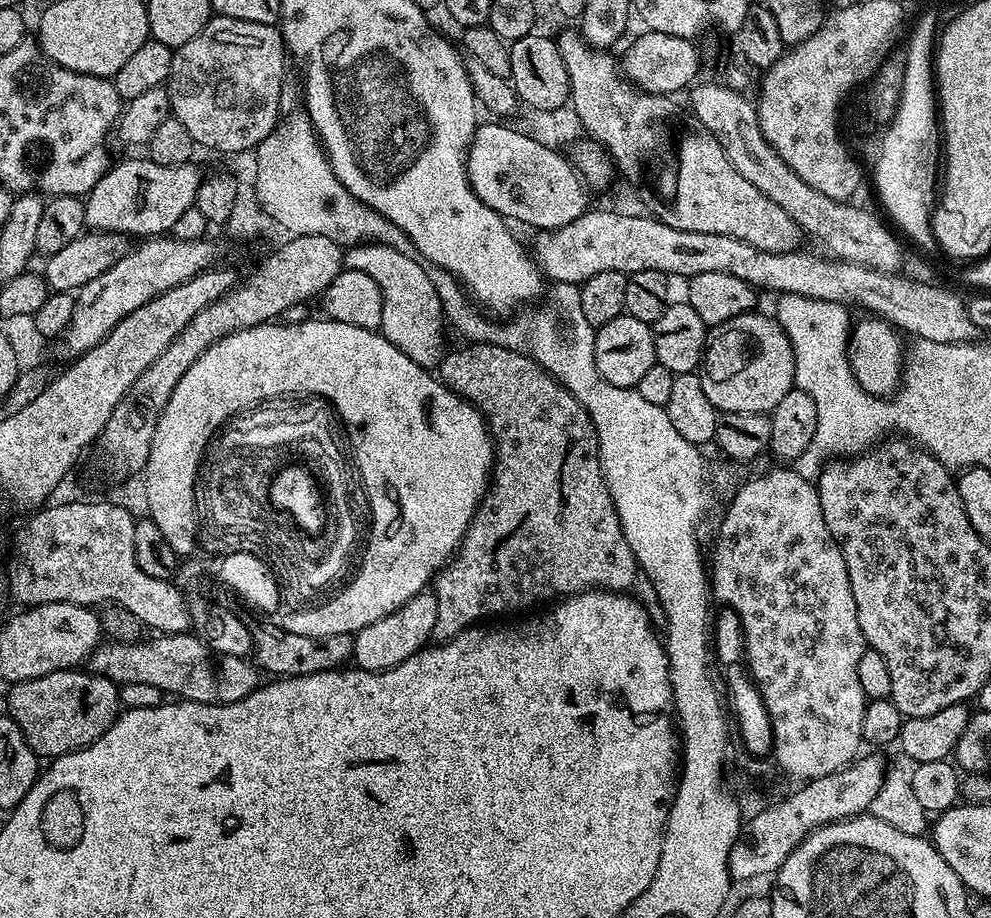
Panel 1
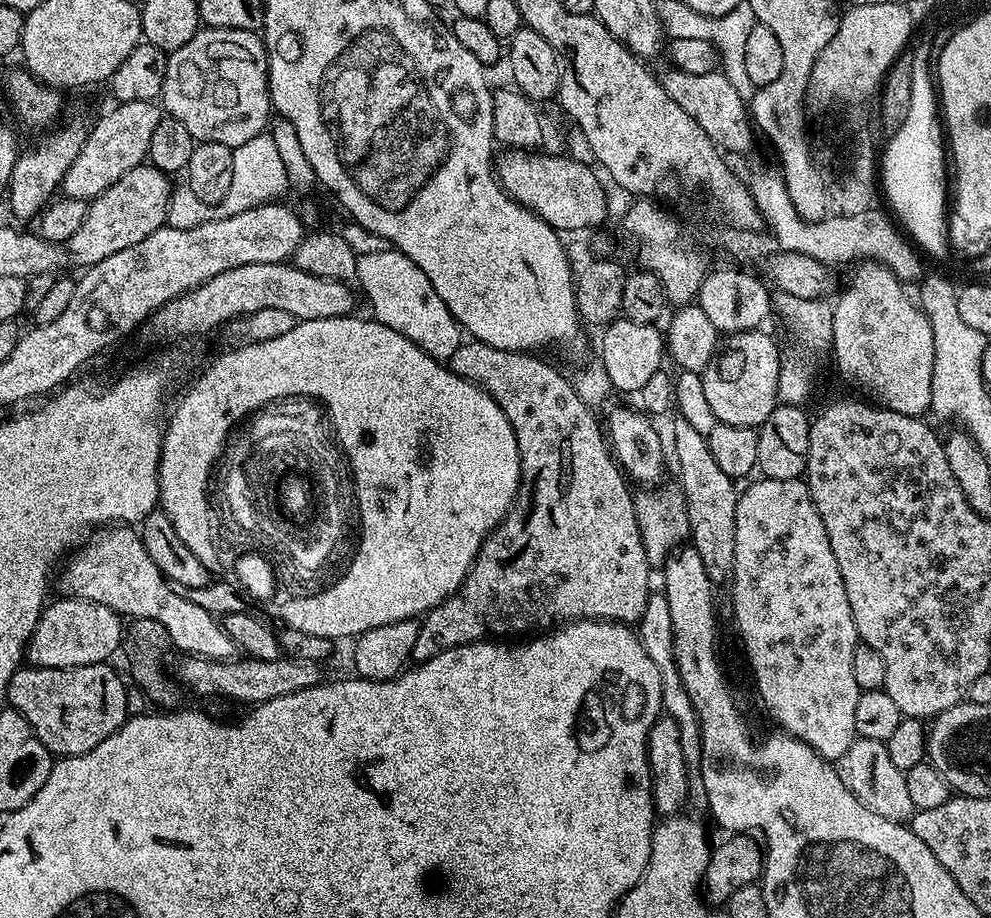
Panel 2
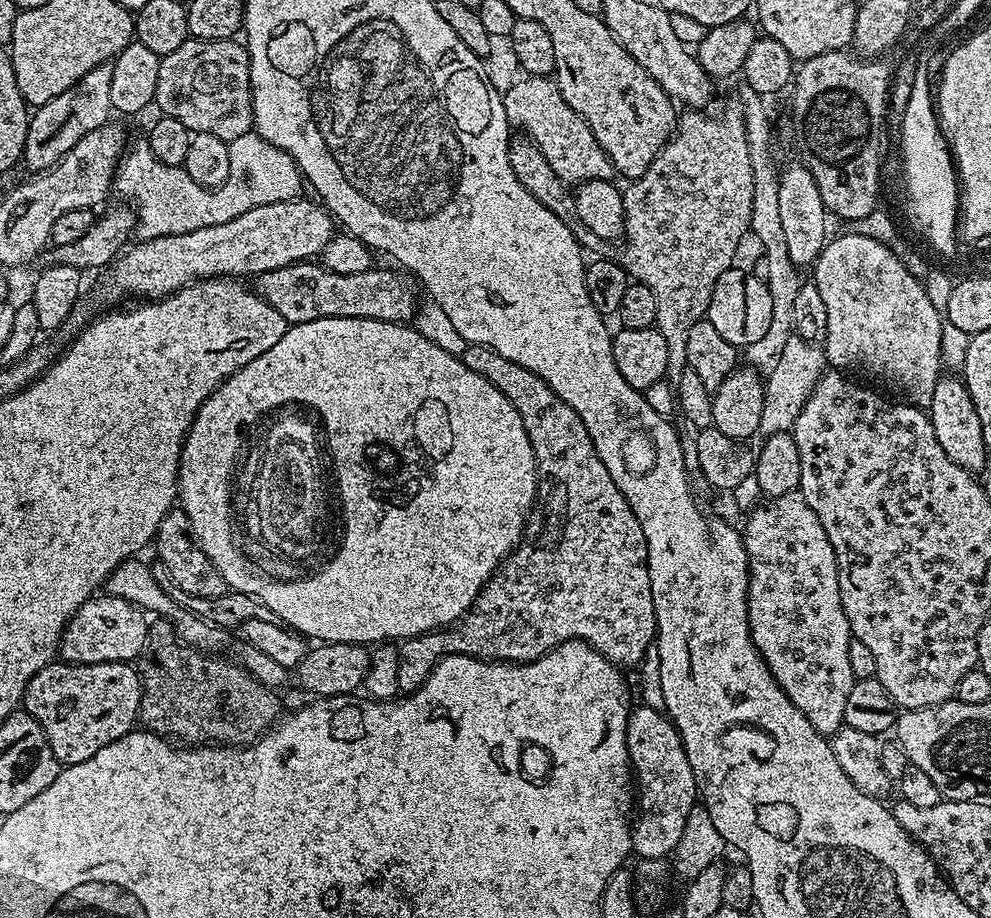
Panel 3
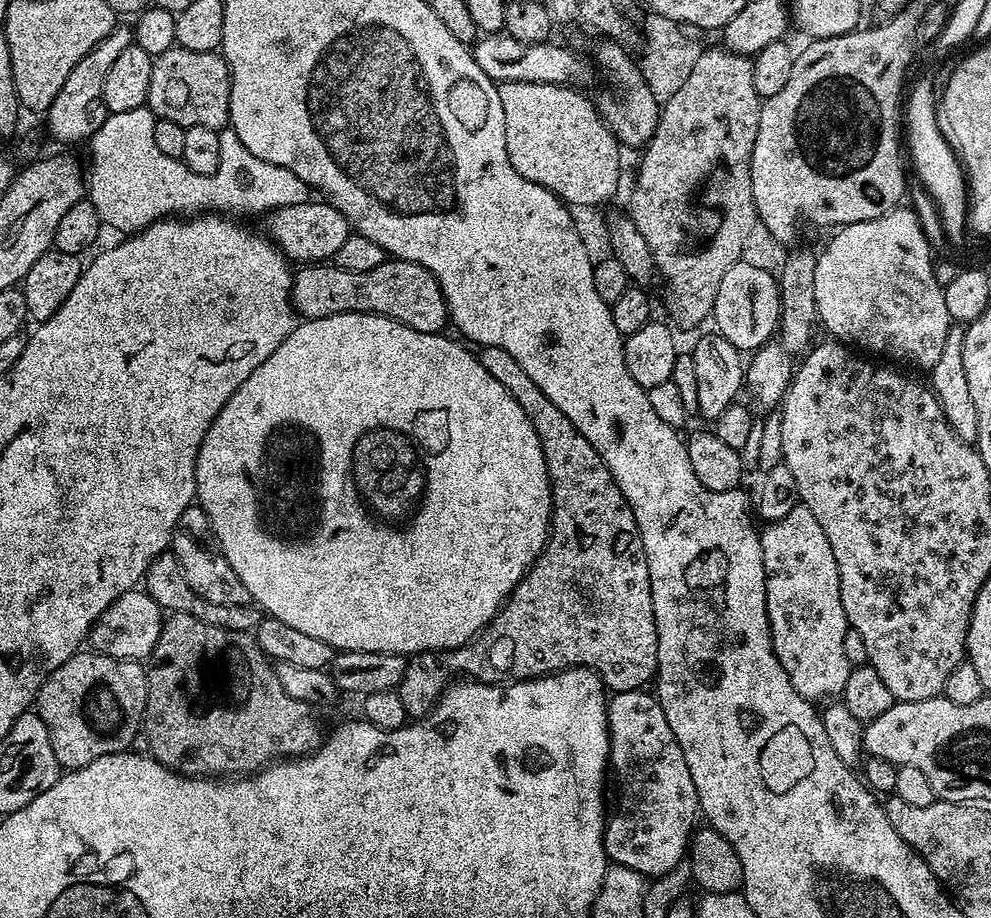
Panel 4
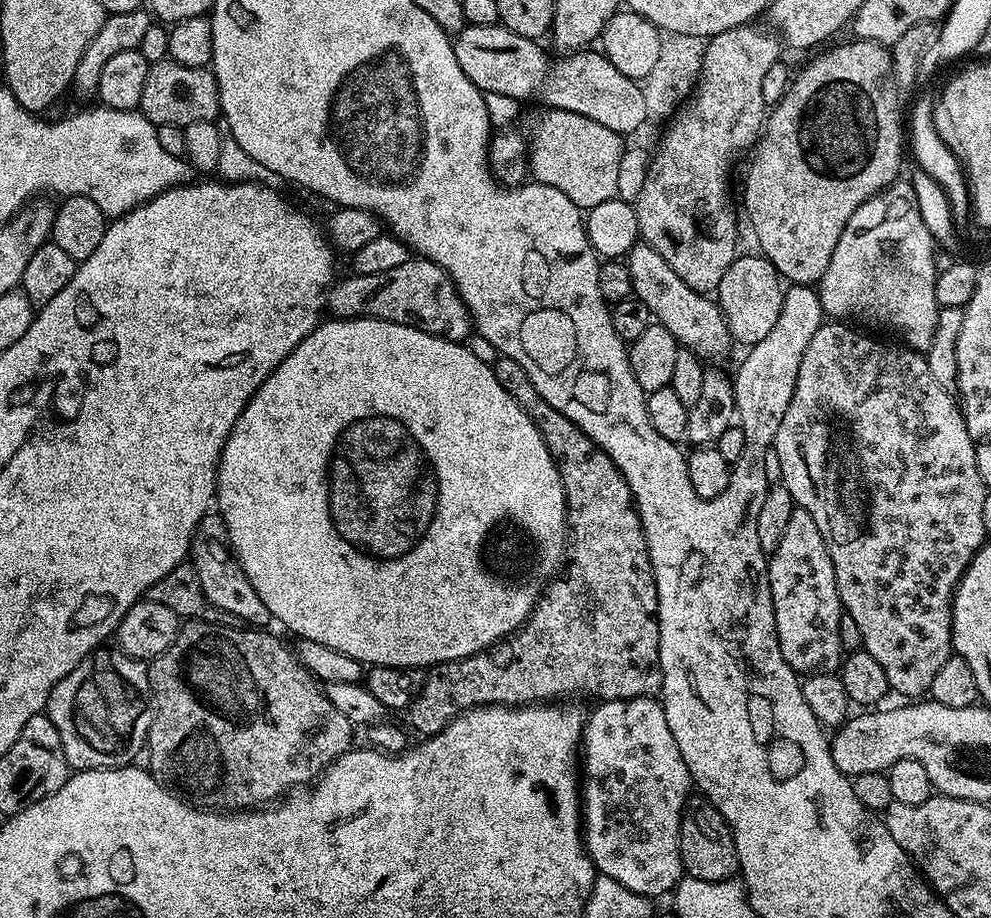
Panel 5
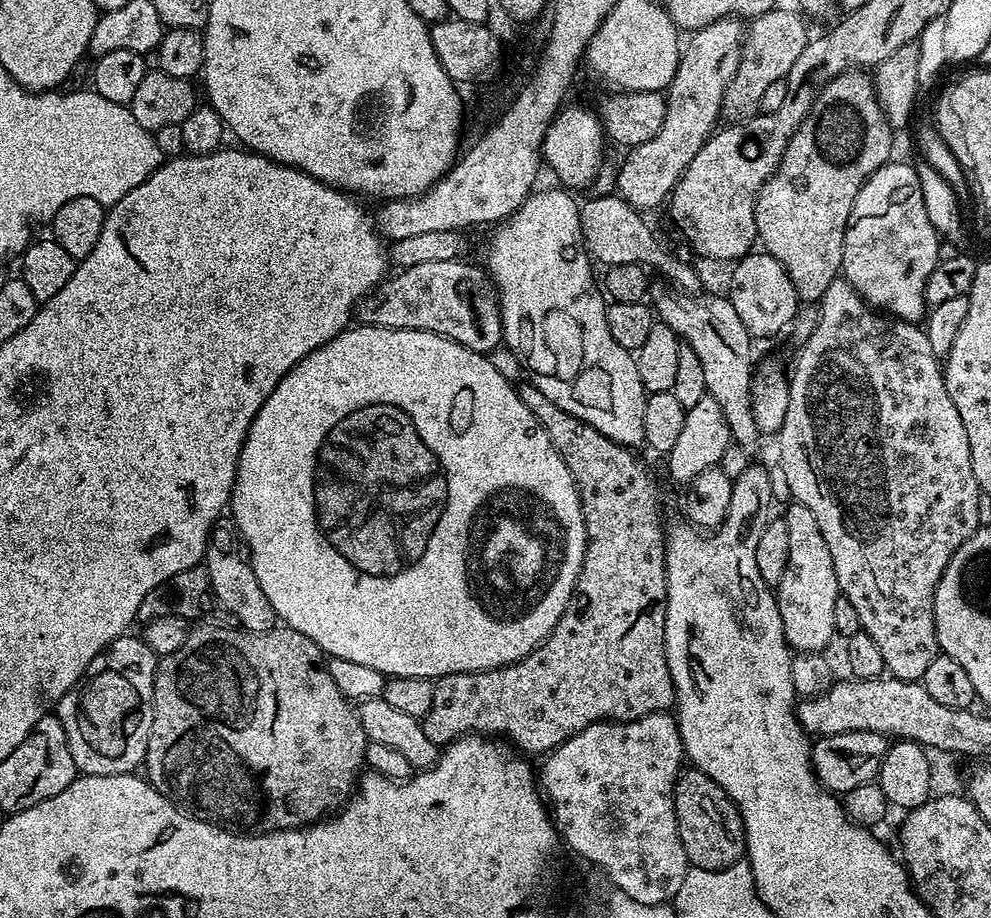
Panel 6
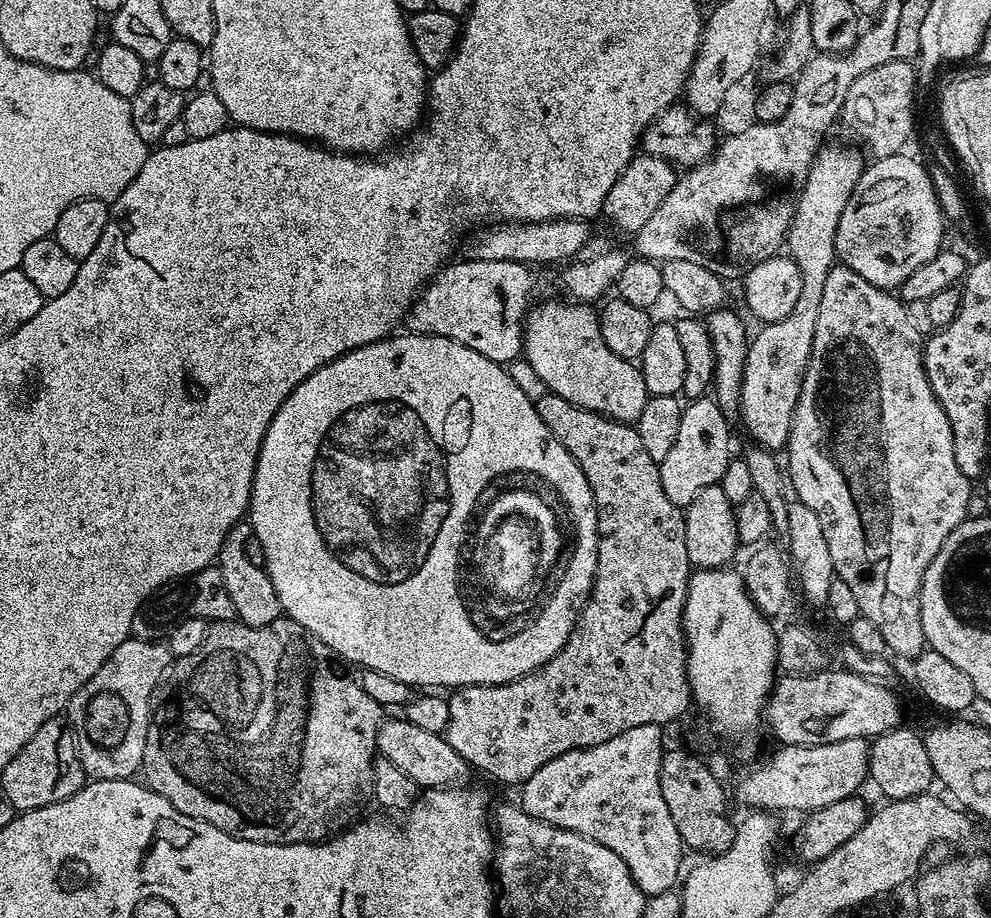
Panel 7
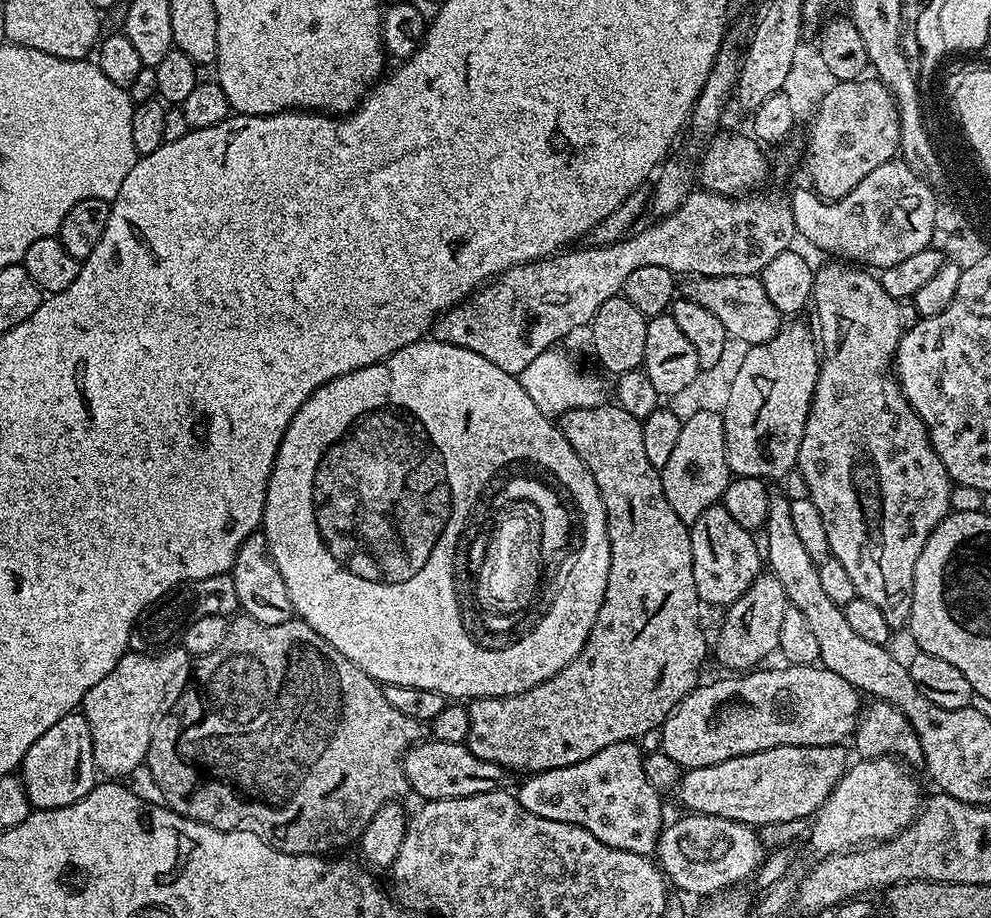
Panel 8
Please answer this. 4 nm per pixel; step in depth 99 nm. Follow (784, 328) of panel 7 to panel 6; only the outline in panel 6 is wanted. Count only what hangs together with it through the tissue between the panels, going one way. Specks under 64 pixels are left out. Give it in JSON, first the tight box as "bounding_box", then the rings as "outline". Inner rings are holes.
{"bounding_box":[754,70,894,302],"outline":[[[849,70],[835,76],[816,96],[812,109],[790,138],[776,172],[760,187],[754,206],[756,235],[763,251],[769,252],[790,274],[797,297],[804,302],[819,302],[844,266],[844,235],[858,190],[892,156],[894,129],[876,96],[873,77],[864,70]]]}

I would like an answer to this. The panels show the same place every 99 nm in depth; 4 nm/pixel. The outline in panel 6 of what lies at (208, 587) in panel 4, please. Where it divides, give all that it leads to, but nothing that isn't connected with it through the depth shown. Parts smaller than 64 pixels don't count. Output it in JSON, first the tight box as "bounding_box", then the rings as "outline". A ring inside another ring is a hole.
{"bounding_box":[202,526,277,632],"outline":[[[217,526],[212,529],[206,542],[202,567],[210,574],[210,586],[216,595],[217,605],[221,609],[225,608],[236,619],[233,621],[239,627],[245,632],[269,632],[277,627],[276,611],[274,606],[270,606],[262,586],[258,586],[258,578],[254,578],[251,563],[242,555],[242,541],[239,535],[231,527],[228,528]]]}

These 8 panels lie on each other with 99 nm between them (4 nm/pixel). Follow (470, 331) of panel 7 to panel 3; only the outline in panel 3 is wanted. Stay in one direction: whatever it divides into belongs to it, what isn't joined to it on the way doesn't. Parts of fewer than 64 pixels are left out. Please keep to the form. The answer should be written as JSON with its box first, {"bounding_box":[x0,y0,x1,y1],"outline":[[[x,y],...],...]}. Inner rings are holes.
{"bounding_box":[254,262,418,326],"outline":[[[301,262],[282,266],[281,269],[270,270],[269,272],[262,273],[255,277],[254,288],[264,297],[266,302],[270,302],[270,306],[274,306],[274,310],[278,310],[278,314],[282,314],[285,325],[291,326],[294,324],[301,324],[302,322],[314,322],[318,318],[370,318],[371,320],[381,320],[382,322],[390,322],[391,324],[408,324],[409,321],[417,315],[418,303],[416,304],[416,288],[418,292],[418,284],[415,279],[407,271],[395,270],[391,272],[388,268],[379,268],[379,266],[373,266],[362,274],[334,274],[330,269],[324,267],[320,262]]]}

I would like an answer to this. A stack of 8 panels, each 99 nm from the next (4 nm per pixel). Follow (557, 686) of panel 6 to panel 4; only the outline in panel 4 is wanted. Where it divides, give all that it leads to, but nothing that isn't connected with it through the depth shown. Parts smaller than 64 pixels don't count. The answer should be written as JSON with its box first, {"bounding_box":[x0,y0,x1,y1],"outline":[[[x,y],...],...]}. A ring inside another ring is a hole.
{"bounding_box":[398,346,658,718],"outline":[[[498,346],[481,347],[478,355],[482,367],[489,372],[522,406],[526,418],[534,426],[548,467],[548,481],[552,487],[552,523],[548,542],[528,568],[528,572],[514,586],[504,607],[496,611],[494,619],[480,631],[480,635],[460,648],[446,652],[421,652],[409,659],[406,674],[398,689],[402,706],[409,718],[419,718],[432,711],[442,695],[457,678],[481,680],[483,684],[510,684],[533,676],[551,676],[564,668],[589,668],[600,675],[605,689],[612,692],[635,692],[653,679],[658,666],[658,634],[654,622],[654,602],[650,590],[650,570],[642,546],[634,514],[606,462],[586,442],[579,430],[530,382],[530,374]]]}

